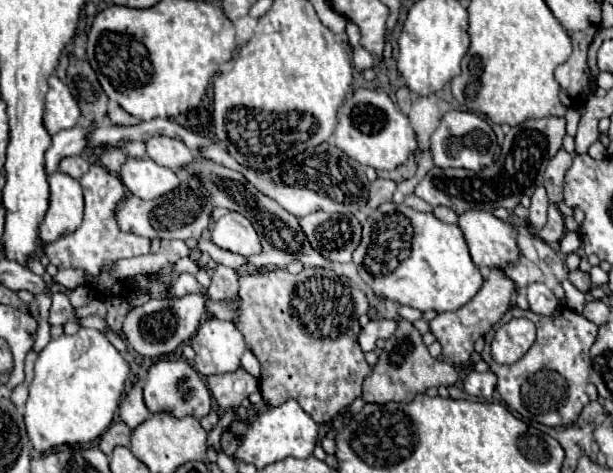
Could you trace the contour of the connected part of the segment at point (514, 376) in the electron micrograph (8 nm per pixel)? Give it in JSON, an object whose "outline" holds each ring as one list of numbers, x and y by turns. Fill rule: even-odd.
{"outline":[[559,306,551,316,539,316,531,310,523,312,511,308,485,336,485,350,481,352,483,360,489,364,491,372,497,376,497,392,503,402,521,414,527,422,539,422,545,426,569,426,577,420,585,404,597,400,597,388,589,378,589,348,597,340,597,326,577,314,567,306],[523,316,537,324,537,340,529,352,515,364,503,366,491,358,491,340,505,322,511,318]]}

